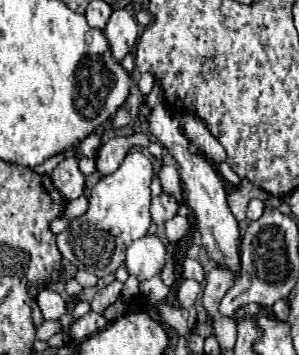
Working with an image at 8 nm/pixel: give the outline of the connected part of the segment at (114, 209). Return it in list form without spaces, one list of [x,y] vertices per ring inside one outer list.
[[[130,152],[120,168],[104,176],[92,190],[90,208],[84,216],[70,220],[70,228],[58,234],[60,254],[84,272],[106,278],[124,262],[126,248],[142,238],[150,228],[150,182],[154,178],[152,160],[142,152]]]

